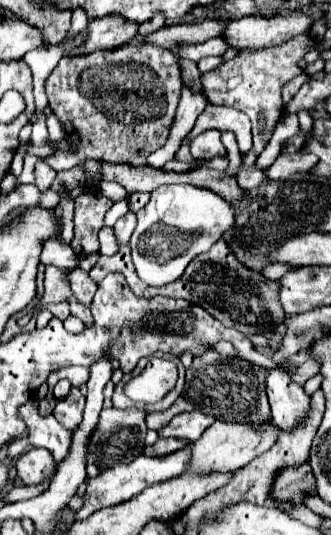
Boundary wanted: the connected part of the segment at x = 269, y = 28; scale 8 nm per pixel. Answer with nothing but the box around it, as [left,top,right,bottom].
[222,16,312,52]

